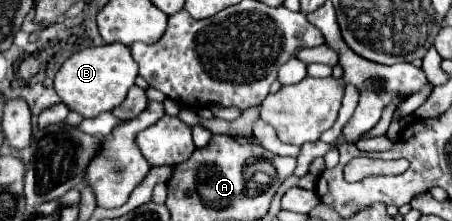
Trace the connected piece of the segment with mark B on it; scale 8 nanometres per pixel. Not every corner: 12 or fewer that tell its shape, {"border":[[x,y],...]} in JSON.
{"border":[[122,43],[76,51],[54,77],[82,117],[112,111],[138,65]]}

